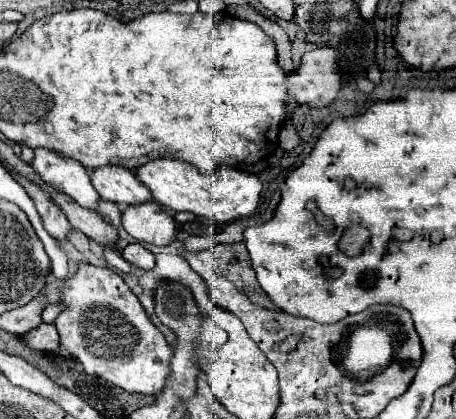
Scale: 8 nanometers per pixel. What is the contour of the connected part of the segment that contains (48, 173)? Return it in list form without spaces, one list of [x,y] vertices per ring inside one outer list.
[[[37,148],[33,170],[39,174],[39,178],[45,184],[63,192],[79,206],[97,212],[101,198],[89,180],[89,172],[83,166],[79,166],[75,160],[61,160],[57,152],[47,152],[47,148]]]

